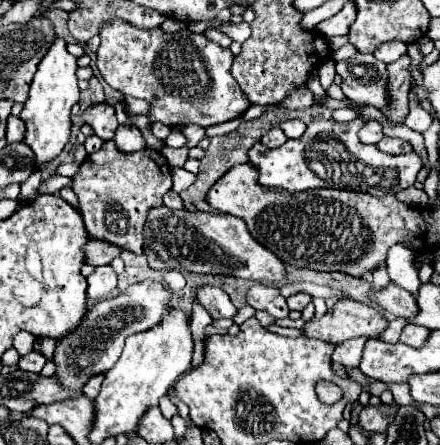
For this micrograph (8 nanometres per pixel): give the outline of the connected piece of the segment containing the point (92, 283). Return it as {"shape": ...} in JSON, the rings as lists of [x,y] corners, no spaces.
{"shape":[[[103,265],[103,267],[97,267],[89,277],[87,277],[87,295],[91,299],[107,299],[109,293],[117,287],[117,273],[109,267],[109,265]]]}

